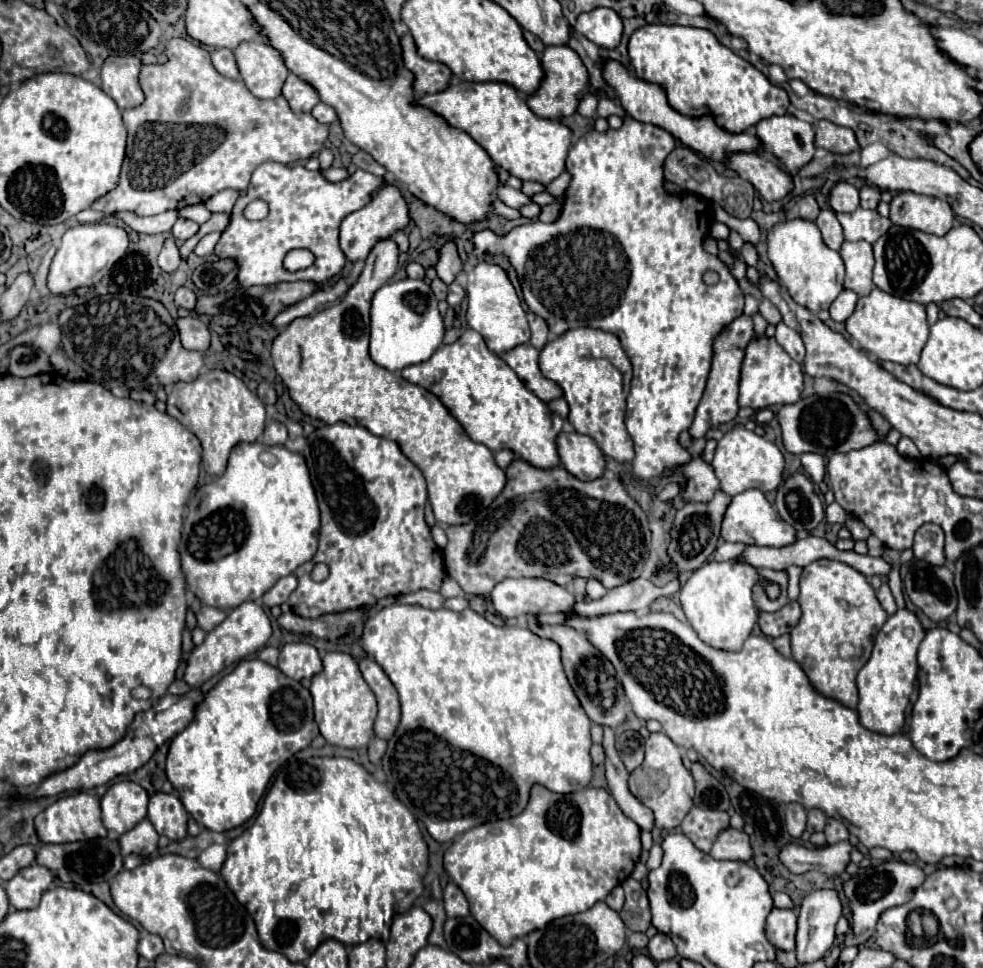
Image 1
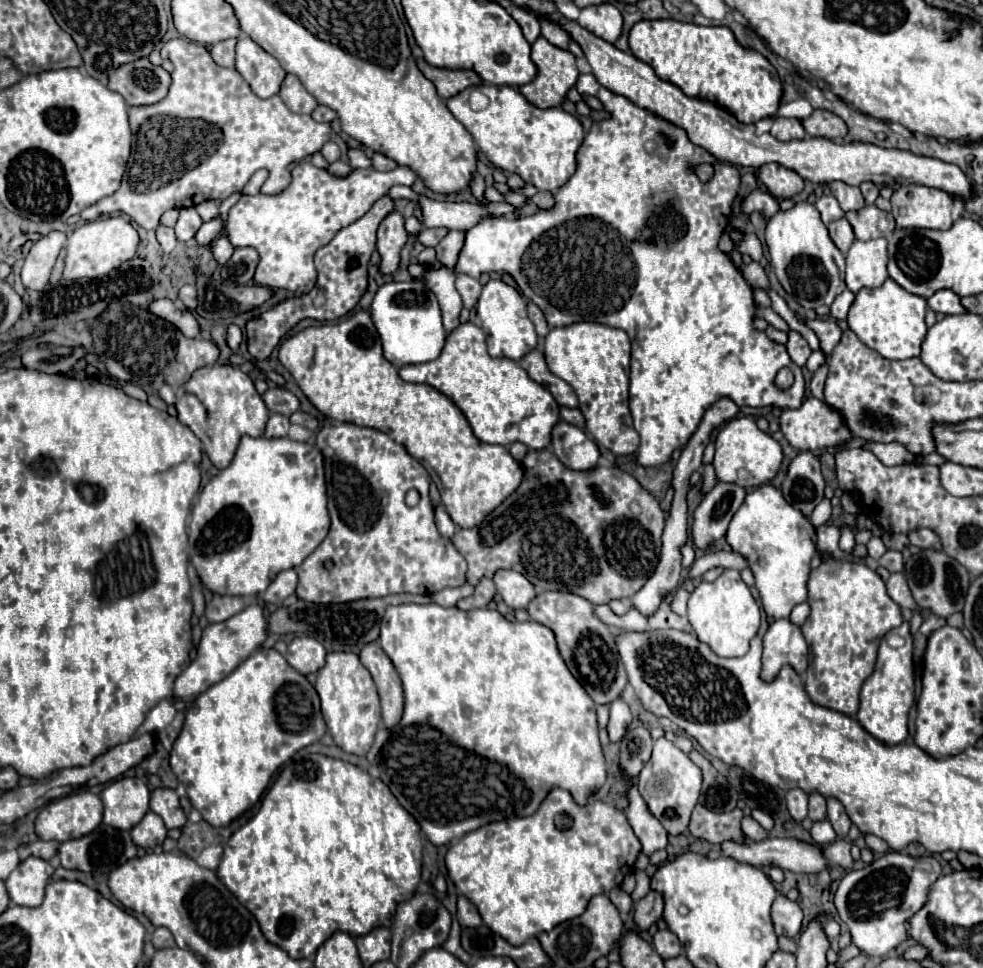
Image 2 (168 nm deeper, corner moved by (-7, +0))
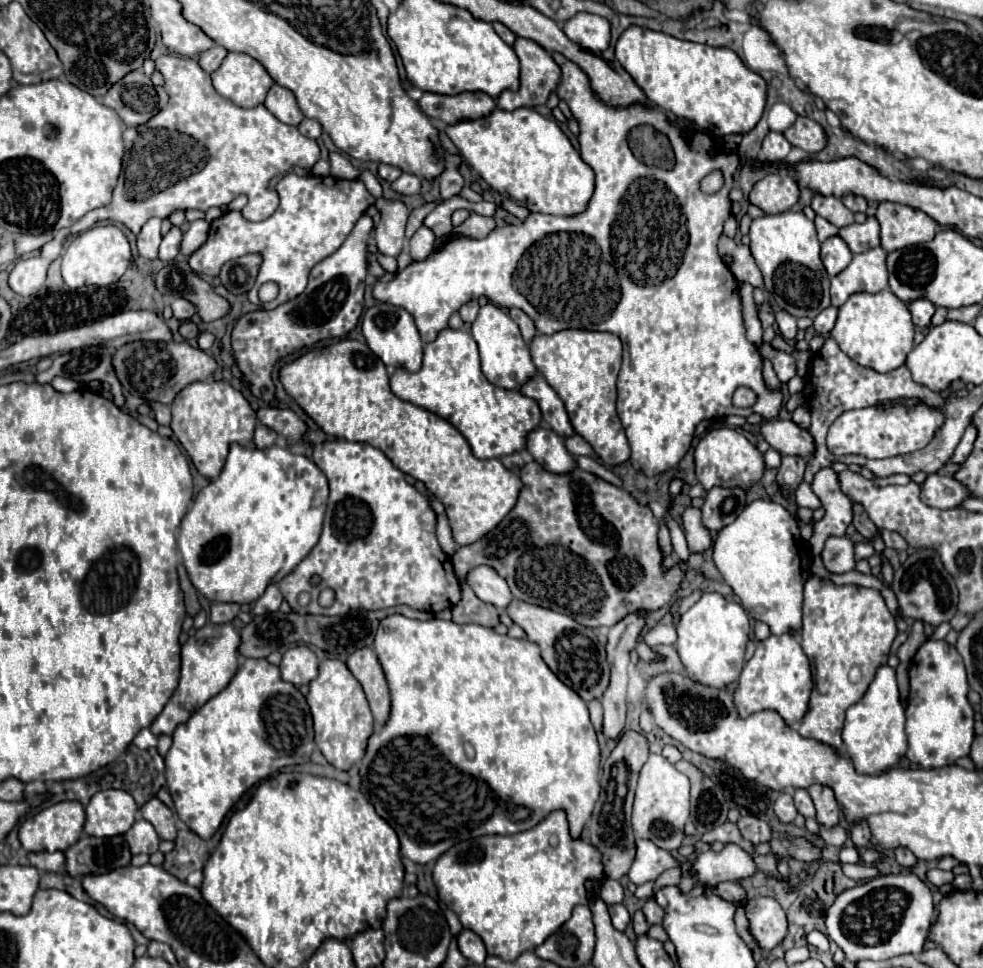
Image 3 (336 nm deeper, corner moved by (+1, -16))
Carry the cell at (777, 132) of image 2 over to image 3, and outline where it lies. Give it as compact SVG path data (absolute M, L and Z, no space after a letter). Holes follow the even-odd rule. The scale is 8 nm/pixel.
M770 132L770 134L764 138L760 158L762 158L762 160L768 160L768 162L780 162L780 160L786 160L786 156L788 156L790 150L792 150L792 146L790 146L790 142L784 138L784 134Z

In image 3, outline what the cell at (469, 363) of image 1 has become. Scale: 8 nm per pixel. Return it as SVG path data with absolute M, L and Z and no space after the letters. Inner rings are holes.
M446 328L438 338L424 346L424 362L416 374L408 374L398 368L390 376L392 392L412 402L420 408L426 408L450 424L454 424L462 436L468 440L476 458L502 458L526 448L526 438L532 430L540 426L542 412L538 404L518 390L506 390L494 386L486 380L480 370L478 346L468 332Z

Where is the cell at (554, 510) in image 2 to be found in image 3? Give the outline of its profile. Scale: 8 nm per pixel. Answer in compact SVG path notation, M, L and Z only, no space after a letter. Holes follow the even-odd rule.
M528 462L528 464L524 464L522 470L520 470L520 480L522 480L524 486L522 486L522 490L520 490L520 496L518 496L516 506L508 512L508 516L506 516L492 532L488 532L484 538L480 538L480 540L474 542L474 544L460 546L460 548L450 556L452 566L454 566L454 574L456 574L456 578L460 580L460 584L466 582L466 576L468 576L470 570L474 570L474 568L478 568L478 566L482 566L482 564L484 564L484 566L490 566L490 568L494 568L494 570L508 582L510 590L514 592L514 598L518 598L518 600L522 600L522 602L528 602L528 604L542 606L542 608L550 608L550 610L554 610L554 612L568 614L568 616L572 616L574 620L578 620L582 626L588 626L588 628L596 628L596 626L614 626L618 620L622 620L622 618L624 618L626 614L630 614L630 612L636 612L638 608L644 608L644 610L652 612L652 610L658 610L658 608L666 606L666 604L674 598L674 592L676 592L676 588L678 588L678 584L680 584L684 572L680 572L680 568L676 566L676 568L672 568L672 570L668 570L668 572L664 574L664 570L662 570L662 566L660 566L662 554L658 552L658 524L660 524L660 522L654 518L654 514L650 512L650 508L640 506L626 490L616 488L616 486L608 484L606 480L602 480L602 478L590 474L590 472L584 472L584 470L580 470L580 468L576 468L576 470L570 472L570 474L558 476L558 474L546 472L538 462Z

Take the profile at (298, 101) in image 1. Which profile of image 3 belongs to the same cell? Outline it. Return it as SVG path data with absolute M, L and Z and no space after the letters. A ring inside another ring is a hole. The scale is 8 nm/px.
M274 84L266 96L266 102L264 106L284 124L290 124L290 126L298 126L304 116L296 104L296 98L294 94L288 90L288 88L282 88L278 84Z

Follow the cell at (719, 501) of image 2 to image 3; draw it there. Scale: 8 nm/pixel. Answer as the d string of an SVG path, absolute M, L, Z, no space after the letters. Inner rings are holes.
M712 488L702 506L702 526L718 532L732 524L746 506L746 490L742 488Z

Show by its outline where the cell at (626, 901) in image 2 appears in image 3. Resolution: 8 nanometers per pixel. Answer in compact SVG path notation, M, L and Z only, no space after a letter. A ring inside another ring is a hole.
M614 904L614 906L608 906L608 912L610 912L610 918L612 918L612 926L620 932L626 930L628 922L630 922L630 914L628 910L624 908L624 904Z

